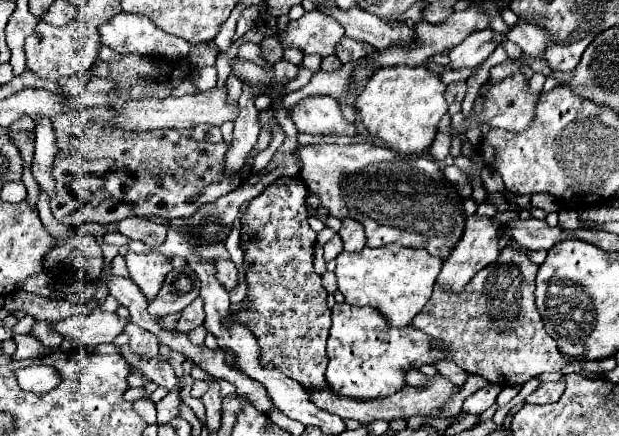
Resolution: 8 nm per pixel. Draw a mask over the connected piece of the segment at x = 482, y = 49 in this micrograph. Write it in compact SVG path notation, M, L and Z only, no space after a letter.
M491 27L471 33L467 39L463 39L457 47L451 49L449 53L451 69L479 67L495 51L495 47L501 41L503 41L503 35L493 31Z

